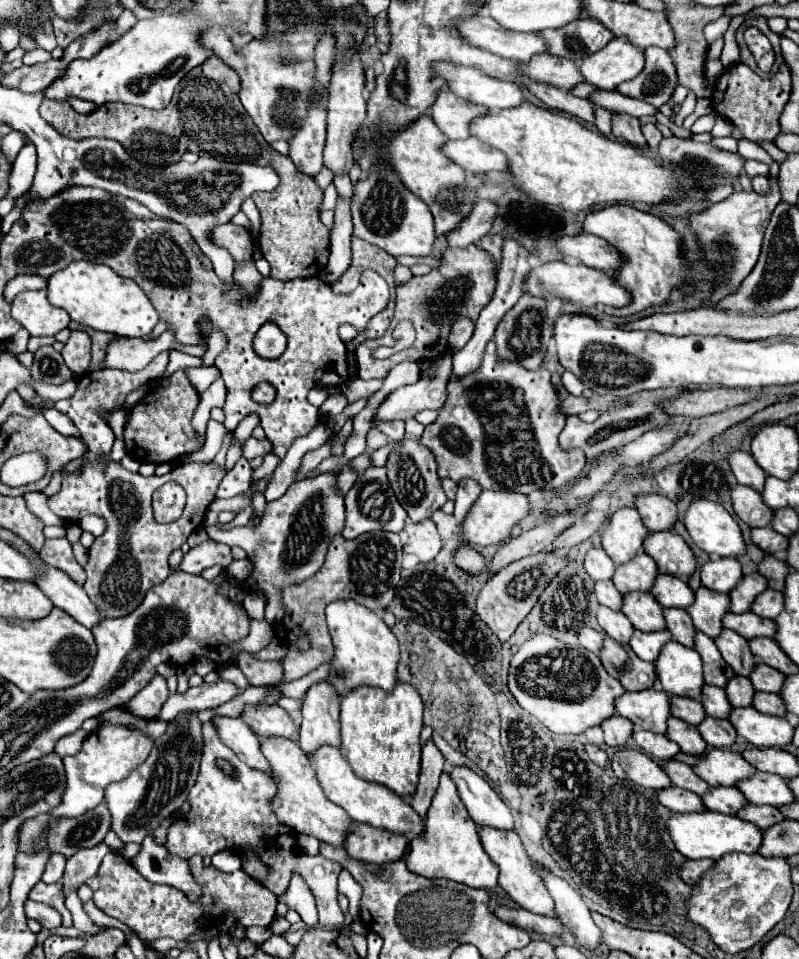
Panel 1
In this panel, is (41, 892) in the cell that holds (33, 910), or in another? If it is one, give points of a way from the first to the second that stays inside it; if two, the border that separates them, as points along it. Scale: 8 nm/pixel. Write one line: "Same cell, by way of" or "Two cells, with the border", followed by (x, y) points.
Two cells, with the border (28, 899), (37, 903), (47, 904), (48, 906), (51, 906), (52, 908), (58, 910), (58, 912), (60, 912), (63, 918), (62, 926)

